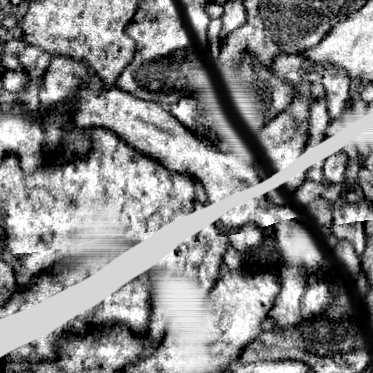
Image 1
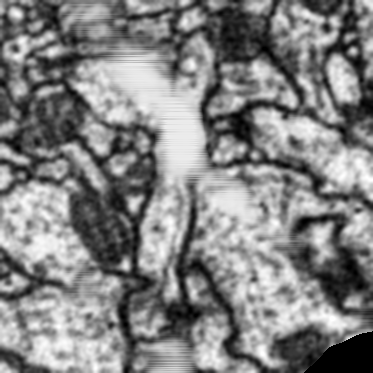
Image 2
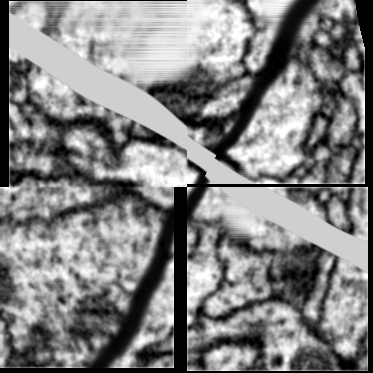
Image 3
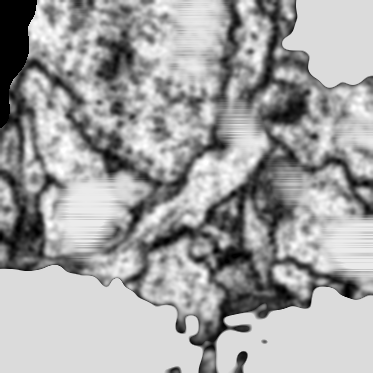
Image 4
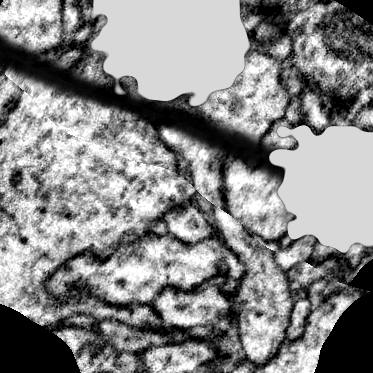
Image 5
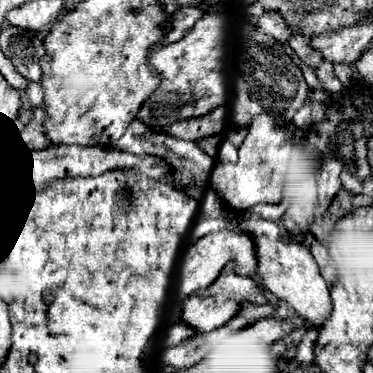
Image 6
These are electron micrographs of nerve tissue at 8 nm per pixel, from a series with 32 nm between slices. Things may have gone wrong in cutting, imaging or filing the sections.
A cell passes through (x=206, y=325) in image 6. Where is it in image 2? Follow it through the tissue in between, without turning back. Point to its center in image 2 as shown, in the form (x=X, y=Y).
(x=258, y=79)

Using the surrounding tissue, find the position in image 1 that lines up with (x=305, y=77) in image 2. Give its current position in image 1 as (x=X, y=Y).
(x=298, y=341)

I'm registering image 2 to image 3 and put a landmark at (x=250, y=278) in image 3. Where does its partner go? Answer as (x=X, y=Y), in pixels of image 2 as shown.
(x=252, y=74)

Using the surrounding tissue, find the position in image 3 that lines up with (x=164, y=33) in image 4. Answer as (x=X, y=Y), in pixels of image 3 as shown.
(x=48, y=282)

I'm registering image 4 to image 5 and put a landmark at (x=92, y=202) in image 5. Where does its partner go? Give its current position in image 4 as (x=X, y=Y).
(x=118, y=86)

